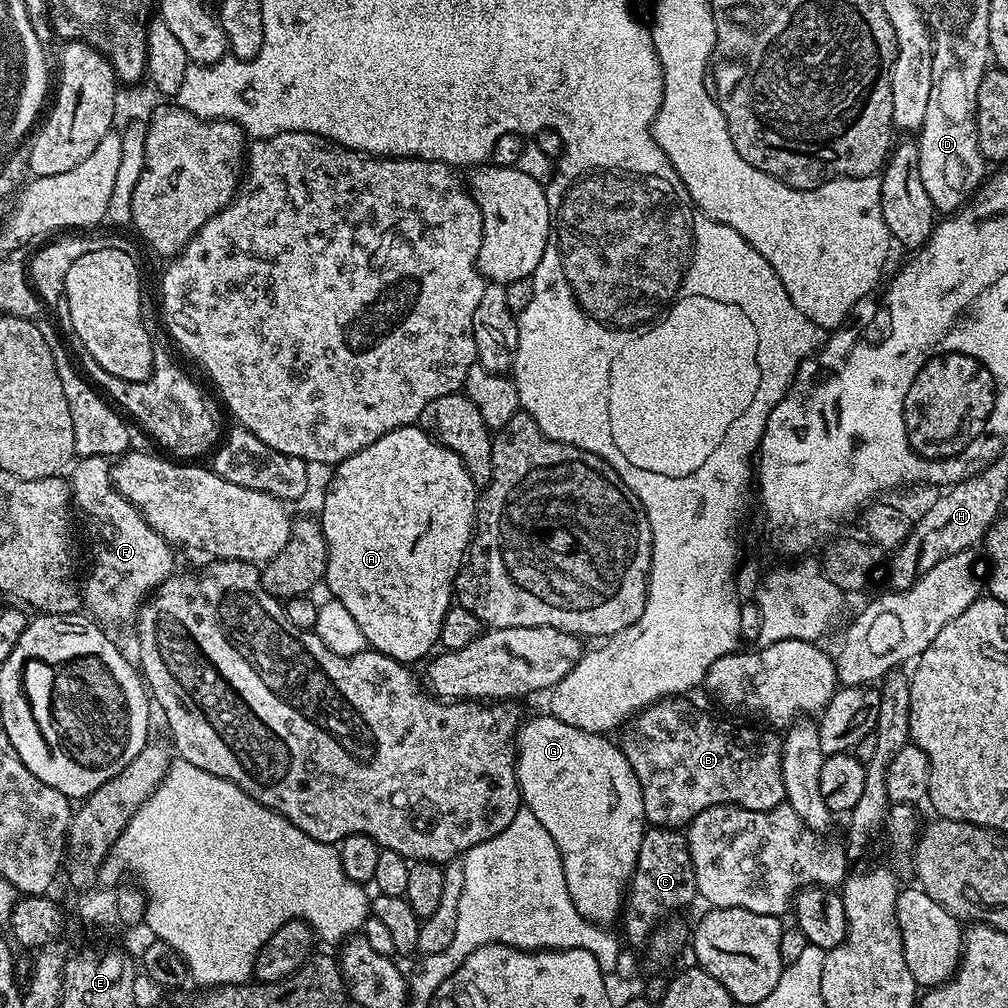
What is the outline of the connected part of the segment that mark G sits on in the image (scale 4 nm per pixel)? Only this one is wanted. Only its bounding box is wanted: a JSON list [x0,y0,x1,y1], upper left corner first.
[516,714,646,926]

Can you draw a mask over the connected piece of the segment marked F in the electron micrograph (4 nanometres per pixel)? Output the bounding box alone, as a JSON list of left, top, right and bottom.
[71,457,173,625]

